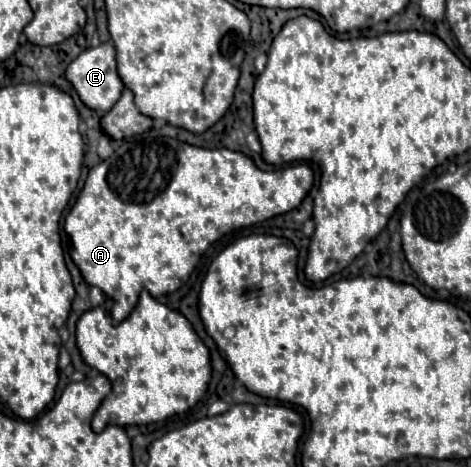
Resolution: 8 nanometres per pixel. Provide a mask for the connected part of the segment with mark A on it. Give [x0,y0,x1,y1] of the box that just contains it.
[63,133,313,325]

